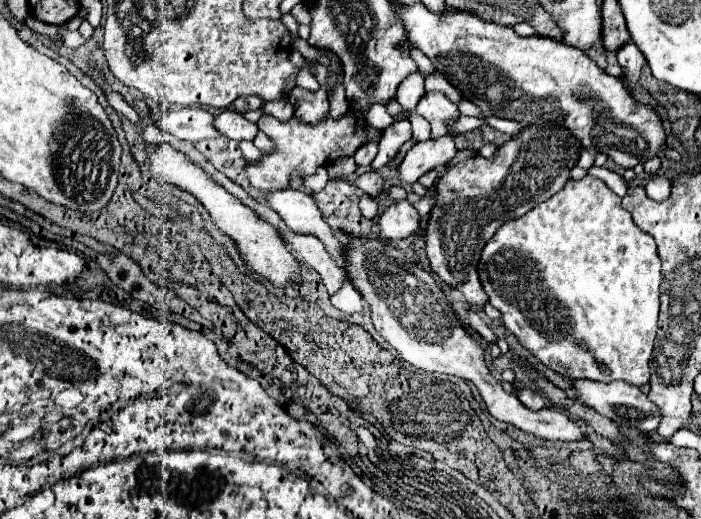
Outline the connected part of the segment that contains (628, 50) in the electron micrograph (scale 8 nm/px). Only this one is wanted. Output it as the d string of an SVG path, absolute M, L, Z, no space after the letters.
M625 42L619 50L617 50L617 58L619 58L619 66L625 68L625 78L627 78L627 88L635 88L639 82L639 74L643 64L647 62L645 56L641 54L639 46L635 42Z

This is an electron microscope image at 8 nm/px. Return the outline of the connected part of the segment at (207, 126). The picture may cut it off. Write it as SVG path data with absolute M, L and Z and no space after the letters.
M169 108L165 110L163 118L157 122L157 126L181 140L187 142L199 142L207 138L221 136L219 130L213 124L213 114L203 108Z

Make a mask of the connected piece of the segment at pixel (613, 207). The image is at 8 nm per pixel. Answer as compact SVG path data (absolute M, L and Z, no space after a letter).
M591 176L581 180L569 180L557 194L539 202L531 212L511 222L505 222L493 238L485 244L481 252L481 260L477 266L479 280L483 290L489 296L489 302L501 310L503 324L519 338L519 342L537 356L547 368L563 374L563 376L577 376L577 378L591 378L599 382L613 382L623 380L633 386L643 386L649 382L649 356L653 350L653 340L657 332L657 316L659 316L659 284L661 284L661 258L657 254L657 244L651 234L643 232L631 218L631 214L621 208L621 198L603 182Z

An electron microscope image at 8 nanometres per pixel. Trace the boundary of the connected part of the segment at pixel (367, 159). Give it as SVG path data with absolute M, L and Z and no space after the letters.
M373 140L373 144L367 142L365 146L361 144L361 146L357 148L357 152L355 152L355 156L353 156L355 162L357 162L357 166L369 166L369 164L373 162L373 158L375 158L375 154L377 154L377 144L379 144L379 142Z

